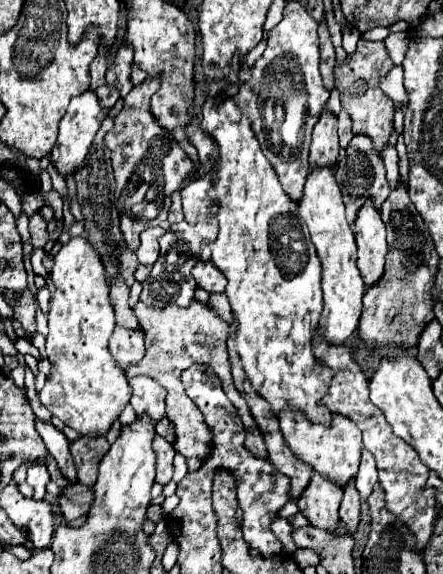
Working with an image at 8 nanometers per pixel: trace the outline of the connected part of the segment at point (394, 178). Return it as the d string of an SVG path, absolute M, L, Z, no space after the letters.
M386 147L386 151L382 153L384 165L386 165L386 181L390 191L394 191L398 187L398 155L396 155L396 147Z

